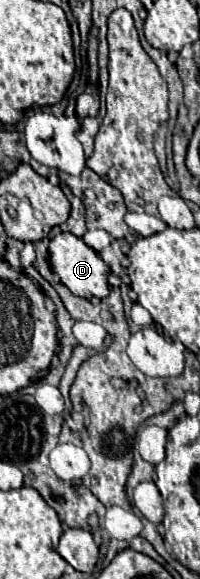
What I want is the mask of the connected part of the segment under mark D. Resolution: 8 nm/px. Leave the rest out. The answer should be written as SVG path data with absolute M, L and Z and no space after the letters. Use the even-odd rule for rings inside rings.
M59 233L51 239L49 243L49 263L53 273L61 279L63 285L69 287L71 293L85 297L85 299L103 299L109 295L109 267L107 263L99 257L97 251L85 245L81 237L75 237L73 233Z

